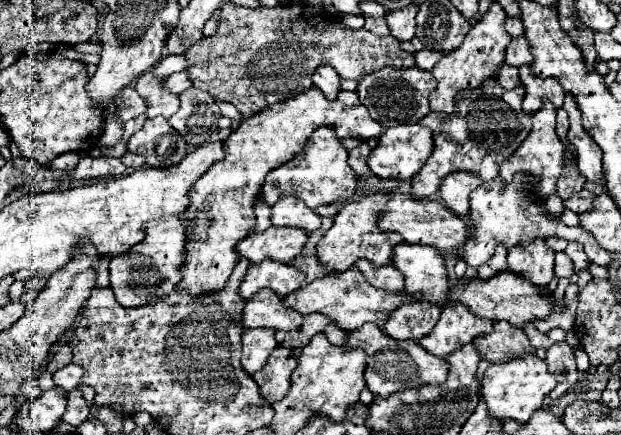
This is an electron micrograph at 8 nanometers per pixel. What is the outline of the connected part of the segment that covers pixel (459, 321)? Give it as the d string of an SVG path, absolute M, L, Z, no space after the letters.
M450 303L442 309L442 315L436 327L422 337L418 343L436 357L446 357L452 351L460 349L464 343L474 341L480 335L486 335L492 329L492 321L474 315L462 303Z

